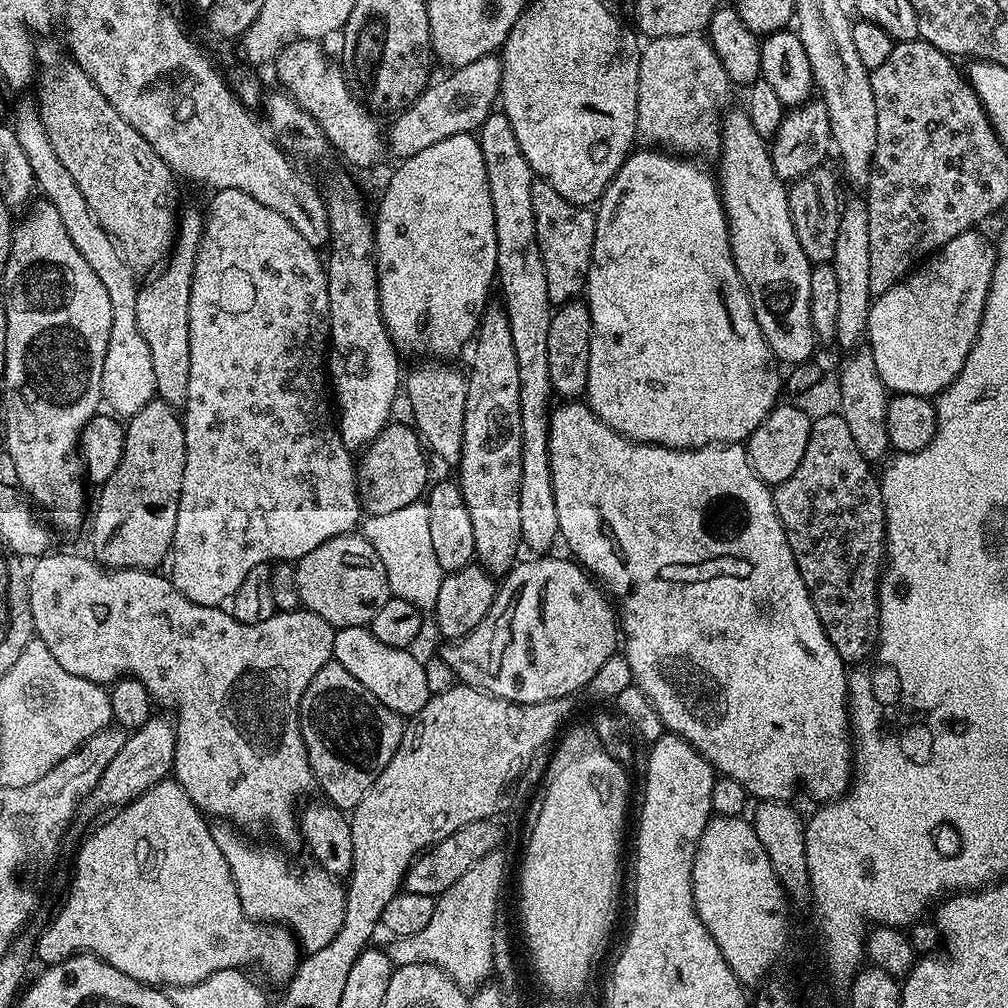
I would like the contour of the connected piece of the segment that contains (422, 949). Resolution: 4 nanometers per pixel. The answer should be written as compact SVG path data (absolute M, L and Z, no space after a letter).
M497 850L478 858L454 886L438 897L434 918L430 918L426 927L418 930L418 934L393 939L393 944L387 945L386 951L393 965L433 964L461 986L479 986L493 975L492 951L498 931L496 911L500 908L500 891L508 872L508 860L502 853Z

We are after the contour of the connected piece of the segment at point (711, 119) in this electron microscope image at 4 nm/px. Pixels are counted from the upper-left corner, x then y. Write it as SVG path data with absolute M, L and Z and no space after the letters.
M695 32L694 34L674 34L673 36L653 36L645 43L640 50L640 61L638 62L638 110L636 111L636 135L639 143L644 146L655 146L660 150L667 150L672 154L679 154L685 158L700 158L696 156L715 157L721 151L720 147L720 125L722 123L722 111L720 103L728 96L730 81L726 70L714 46L708 41L707 35Z

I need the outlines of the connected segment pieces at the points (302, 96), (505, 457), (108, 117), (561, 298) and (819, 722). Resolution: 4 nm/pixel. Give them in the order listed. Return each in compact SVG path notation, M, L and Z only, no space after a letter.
M292 40L290 41L290 43L285 44L284 49L282 49L281 52L278 53L276 57L274 57L274 65L276 64L276 76L278 79L280 79L279 87L292 97L293 102L295 102L295 104L297 104L299 108L301 108L302 110L306 110L306 114L310 114L314 119L316 119L316 121L318 122L318 126L324 132L325 141L327 141L327 143L331 145L331 147L332 144L334 147L336 147L337 154L340 155L346 163L353 164L353 166L356 168L368 168L371 166L371 164L378 163L380 160L380 155L385 155L386 152L386 136L382 131L382 124L380 128L381 117L377 115L377 113L373 112L372 109L369 108L363 100L356 99L356 95L353 94L348 88L348 83L346 82L346 78L344 77L343 68L340 67L339 63L333 61L331 64L331 62L328 61L326 57L324 57L324 52L322 49L320 49L320 47L322 47L322 44L319 40Z
M489 306L484 309L484 315L480 318L480 326L476 329L474 345L476 349L472 352L472 369L466 372L468 389L466 390L464 433L462 434L461 456L458 463L460 477L458 483L462 490L462 498L466 502L466 510L470 514L470 523L474 529L474 546L476 547L476 560L480 567L484 568L493 578L503 578L512 571L517 563L516 551L521 551L522 541L522 517L518 511L518 494L522 482L522 414L520 413L520 379L518 378L518 354L514 354L514 337L510 334L510 322L508 314L500 306Z
M43 45L38 56L38 84L39 80L38 103L46 135L59 161L78 184L89 210L112 236L131 269L159 269L172 250L178 223L172 169L158 158L150 142L106 102L102 90L90 82L67 51Z
M539 178L532 181L530 199L534 206L538 250L546 266L546 294L552 305L559 306L577 299L585 291L592 265L596 214L591 207L562 198L562 194L558 194L550 182Z
M587 403L558 404L551 409L548 418L548 449L560 536L573 552L569 553L607 589L618 605L622 655L630 662L632 683L642 690L642 694L646 694L646 698L650 698L665 729L697 748L721 777L728 776L740 782L747 795L752 798L756 796L757 801L791 801L799 784L816 802L831 802L844 795L850 787L854 767L854 740L850 735L848 710L849 669L838 650L834 650L814 610L814 602L806 590L806 582L802 582L790 542L786 542L782 522L776 513L772 501L773 489L764 484L758 474L754 474L747 447L743 443L709 444L706 448L664 448L660 444L639 444L606 426L606 422L599 420Z

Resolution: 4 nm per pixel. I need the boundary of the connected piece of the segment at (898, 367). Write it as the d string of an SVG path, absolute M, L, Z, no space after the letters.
M980 230L963 232L958 238L950 238L950 242L927 257L915 270L909 271L903 280L890 286L886 294L873 299L866 346L874 354L874 366L878 366L878 374L889 393L935 398L954 382L954 378L958 378L980 329L995 261L996 246L991 239L988 241Z

